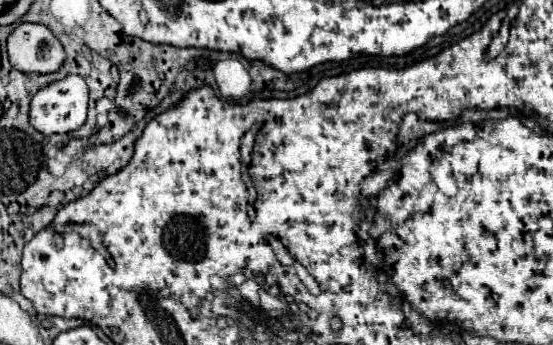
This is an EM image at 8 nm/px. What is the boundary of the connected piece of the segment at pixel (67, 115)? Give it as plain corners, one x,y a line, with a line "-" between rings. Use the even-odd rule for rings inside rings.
68,75
66,79
52,83
40,89
30,105
30,123
44,135
52,133
70,133
84,125
88,113
88,87
86,81
78,75

